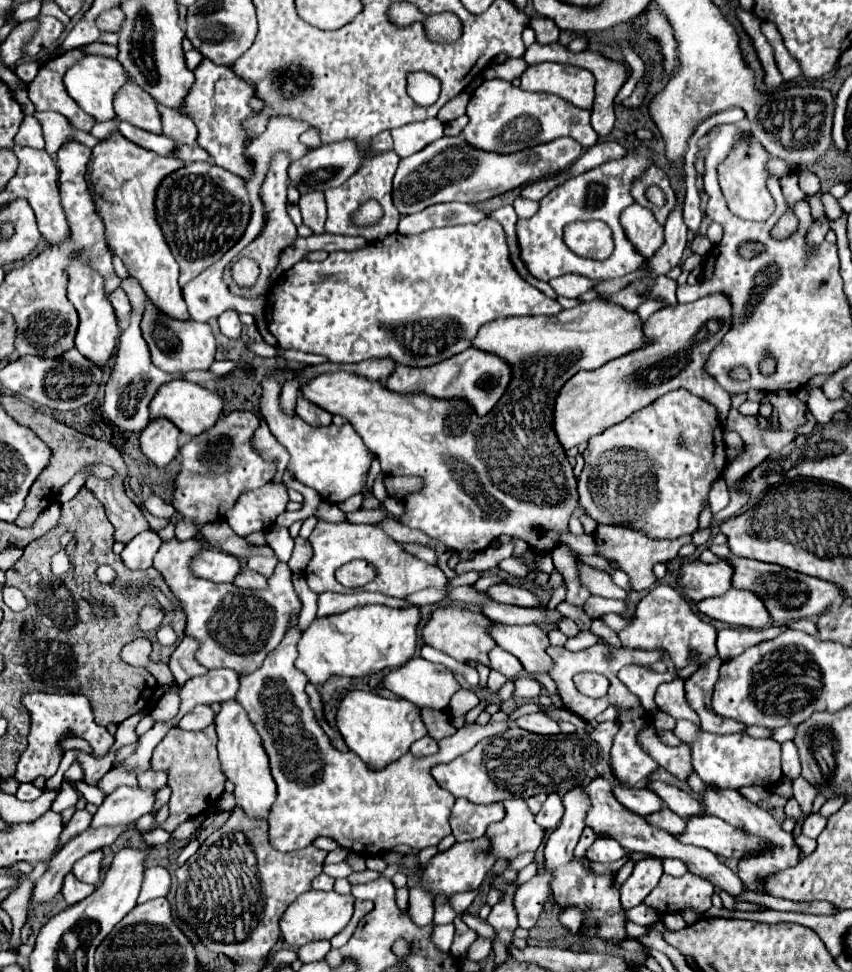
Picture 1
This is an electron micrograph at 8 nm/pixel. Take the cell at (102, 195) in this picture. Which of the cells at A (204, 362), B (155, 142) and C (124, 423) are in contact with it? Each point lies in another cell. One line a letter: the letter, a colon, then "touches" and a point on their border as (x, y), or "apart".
A: touches (164, 313)
B: touches (142, 147)
C: touches (139, 285)

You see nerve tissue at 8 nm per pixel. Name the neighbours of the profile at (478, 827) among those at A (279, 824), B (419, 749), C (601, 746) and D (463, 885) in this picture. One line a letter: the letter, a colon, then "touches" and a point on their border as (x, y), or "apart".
A: touches (449, 817)
B: apart
C: touches (478, 804)
D: touches (470, 839)

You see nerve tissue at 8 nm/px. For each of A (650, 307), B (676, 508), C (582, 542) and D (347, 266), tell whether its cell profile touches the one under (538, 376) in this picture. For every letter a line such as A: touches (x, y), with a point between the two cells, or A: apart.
A: touches (639, 316)
B: touches (577, 492)
C: touches (561, 532)
D: touches (511, 315)

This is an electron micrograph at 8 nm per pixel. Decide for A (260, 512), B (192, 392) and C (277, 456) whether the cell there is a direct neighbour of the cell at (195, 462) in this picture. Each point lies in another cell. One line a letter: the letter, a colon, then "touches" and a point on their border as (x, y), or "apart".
A: touches (240, 495)
B: touches (207, 429)
C: touches (259, 454)

